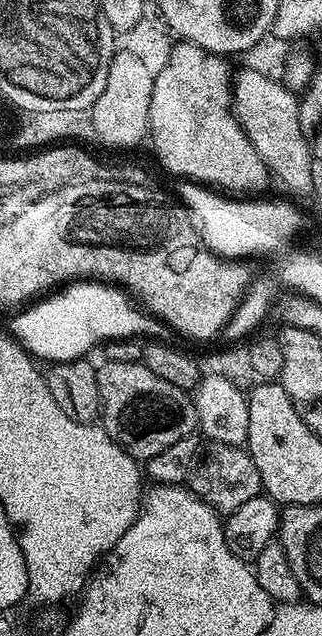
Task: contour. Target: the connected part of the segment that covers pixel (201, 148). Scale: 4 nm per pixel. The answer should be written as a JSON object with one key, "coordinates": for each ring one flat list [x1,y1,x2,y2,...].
{"coordinates":[[186,41,172,46,167,62,154,72,151,104,147,110,147,130,151,151,155,159,171,175,183,181,194,181,223,193,243,197,246,191,263,191,267,187,269,172,263,158,255,152,254,145,243,132,233,110,233,87,223,75,215,72,216,56,204,51,196,43]]}

